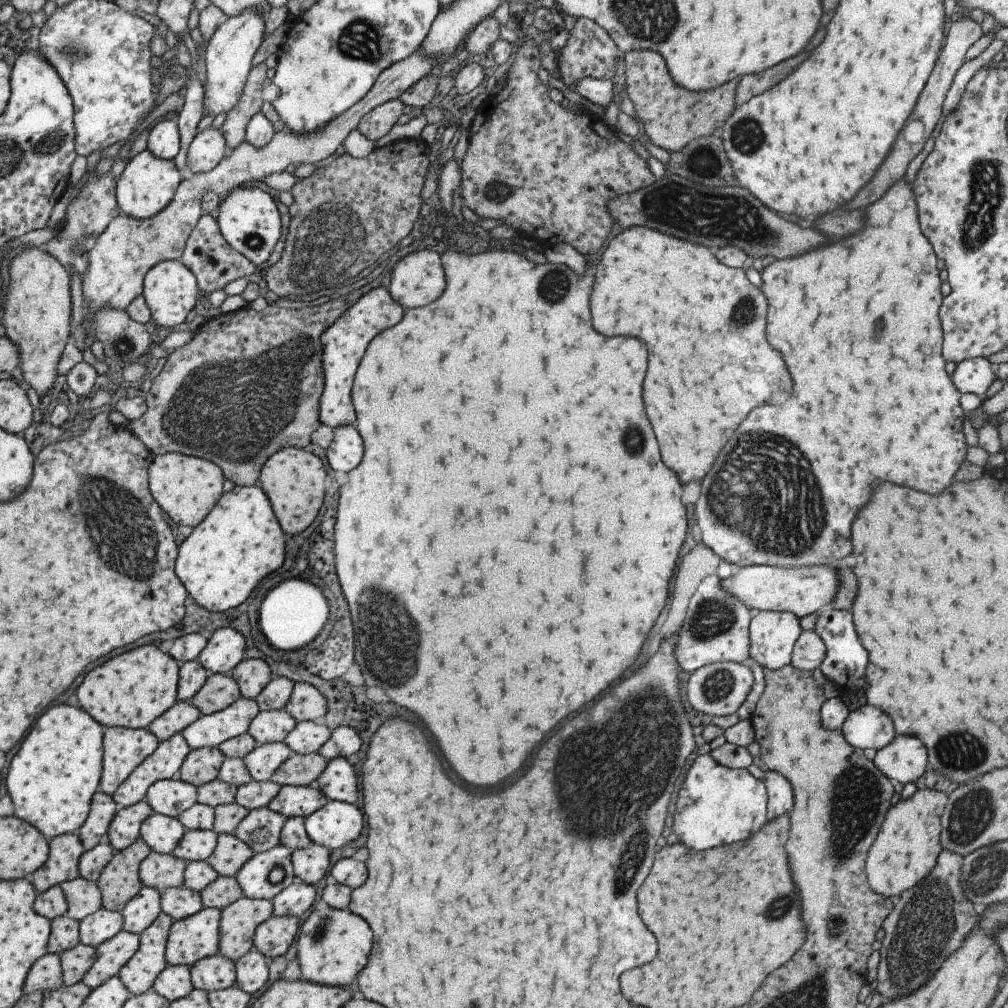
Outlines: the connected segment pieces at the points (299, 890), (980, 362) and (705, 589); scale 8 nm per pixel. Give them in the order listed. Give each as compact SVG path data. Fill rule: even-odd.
M296 880L272 898L272 915L299 918L313 904L313 900L315 900L313 886Z
M973 357L961 361L955 366L951 376L955 388L960 394L975 394L981 398L985 391L993 384L995 377L992 364L985 357Z
M717 575L703 577L689 599L686 615L677 630L675 660L682 676L711 663L745 663L750 647L750 610L726 593Z

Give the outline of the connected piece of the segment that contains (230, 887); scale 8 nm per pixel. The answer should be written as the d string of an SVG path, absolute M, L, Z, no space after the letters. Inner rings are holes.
M218 875L213 882L205 885L205 888L202 888L199 894L203 907L213 907L217 910L229 906L242 896L241 889L234 877L221 875Z

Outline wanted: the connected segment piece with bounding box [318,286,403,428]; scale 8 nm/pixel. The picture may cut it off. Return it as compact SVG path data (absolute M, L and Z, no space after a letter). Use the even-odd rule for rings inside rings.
M384 287L370 289L350 304L322 333L320 363L322 366L323 386L318 400L318 421L329 428L353 424L355 412L351 406L351 380L355 368L365 352L367 342L381 330L397 324L401 320L401 306L393 302L389 291Z

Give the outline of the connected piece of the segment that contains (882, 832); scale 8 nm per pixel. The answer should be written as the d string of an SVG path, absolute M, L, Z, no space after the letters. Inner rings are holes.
M915 789L911 796L890 805L864 860L867 884L873 894L886 896L892 902L930 873L941 850L940 816L947 797L934 789Z

